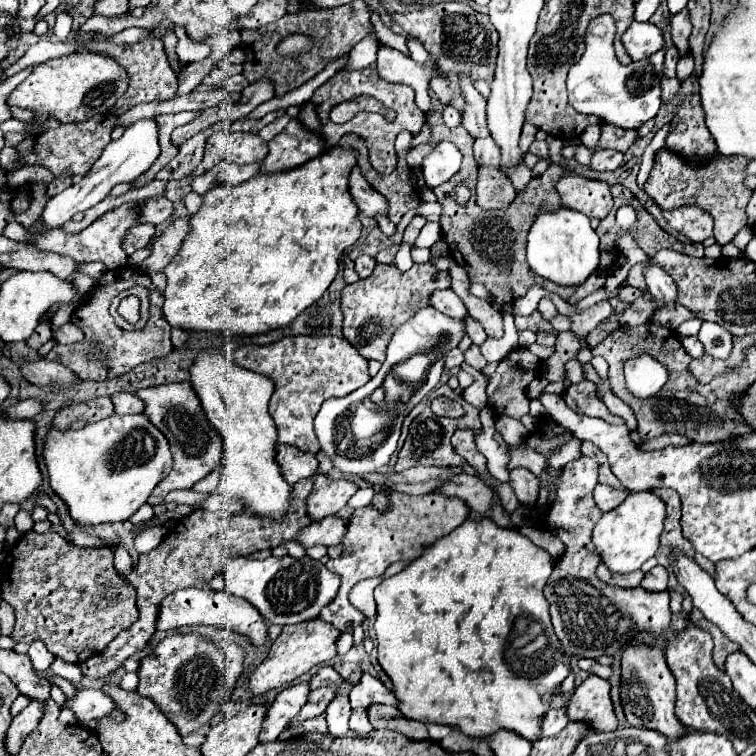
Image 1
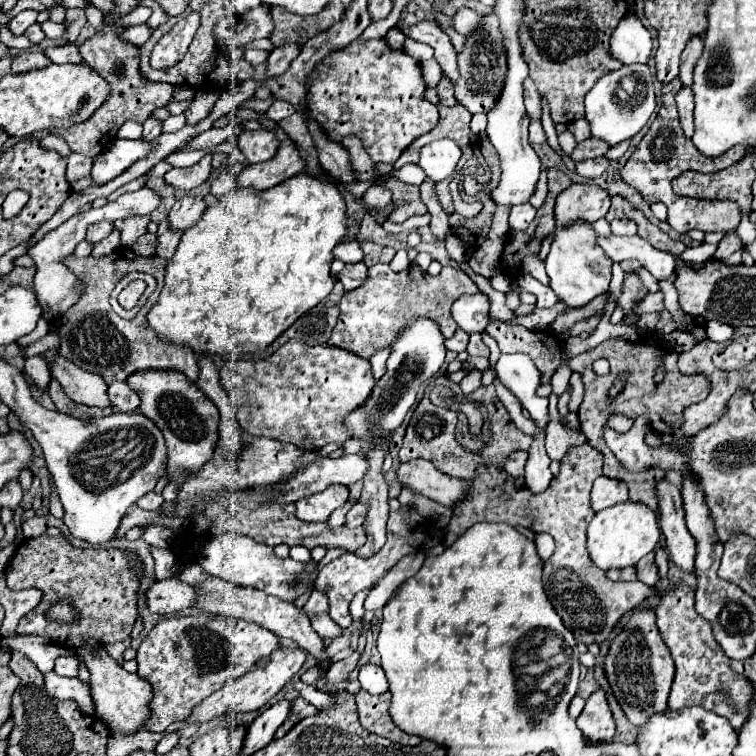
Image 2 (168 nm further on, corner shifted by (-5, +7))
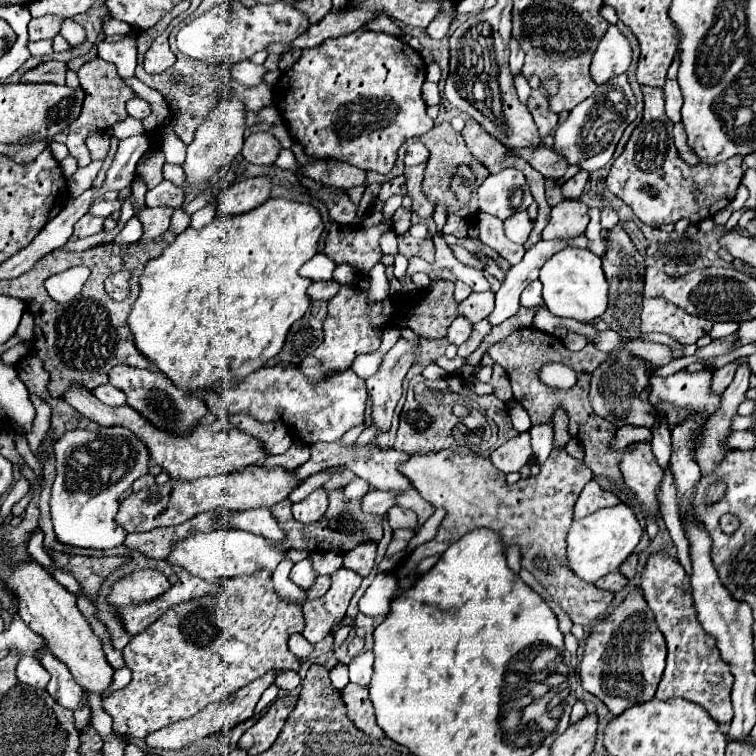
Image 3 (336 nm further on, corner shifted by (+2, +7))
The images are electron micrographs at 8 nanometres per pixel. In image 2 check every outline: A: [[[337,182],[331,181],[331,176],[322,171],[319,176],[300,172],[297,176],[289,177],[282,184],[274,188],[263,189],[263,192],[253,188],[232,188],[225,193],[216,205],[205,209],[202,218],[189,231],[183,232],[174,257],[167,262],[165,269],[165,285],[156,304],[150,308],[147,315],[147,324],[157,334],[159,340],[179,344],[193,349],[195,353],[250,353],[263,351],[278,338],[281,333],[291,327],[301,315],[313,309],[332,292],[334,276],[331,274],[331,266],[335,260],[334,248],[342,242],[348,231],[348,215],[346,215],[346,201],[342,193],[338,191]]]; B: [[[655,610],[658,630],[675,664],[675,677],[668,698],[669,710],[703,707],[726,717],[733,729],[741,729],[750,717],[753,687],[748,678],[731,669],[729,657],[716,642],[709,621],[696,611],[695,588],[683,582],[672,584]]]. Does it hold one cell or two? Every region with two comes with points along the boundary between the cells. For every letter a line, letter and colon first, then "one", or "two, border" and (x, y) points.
A: one
B: one

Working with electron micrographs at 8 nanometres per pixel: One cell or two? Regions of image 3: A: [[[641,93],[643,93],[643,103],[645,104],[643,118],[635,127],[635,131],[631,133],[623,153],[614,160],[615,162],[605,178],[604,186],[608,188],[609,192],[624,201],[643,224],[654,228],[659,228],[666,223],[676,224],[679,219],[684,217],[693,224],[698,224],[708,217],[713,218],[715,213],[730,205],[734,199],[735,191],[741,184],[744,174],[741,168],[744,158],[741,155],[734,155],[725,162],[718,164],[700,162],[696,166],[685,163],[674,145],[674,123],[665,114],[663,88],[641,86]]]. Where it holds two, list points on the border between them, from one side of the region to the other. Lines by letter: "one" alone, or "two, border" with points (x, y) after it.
A: one

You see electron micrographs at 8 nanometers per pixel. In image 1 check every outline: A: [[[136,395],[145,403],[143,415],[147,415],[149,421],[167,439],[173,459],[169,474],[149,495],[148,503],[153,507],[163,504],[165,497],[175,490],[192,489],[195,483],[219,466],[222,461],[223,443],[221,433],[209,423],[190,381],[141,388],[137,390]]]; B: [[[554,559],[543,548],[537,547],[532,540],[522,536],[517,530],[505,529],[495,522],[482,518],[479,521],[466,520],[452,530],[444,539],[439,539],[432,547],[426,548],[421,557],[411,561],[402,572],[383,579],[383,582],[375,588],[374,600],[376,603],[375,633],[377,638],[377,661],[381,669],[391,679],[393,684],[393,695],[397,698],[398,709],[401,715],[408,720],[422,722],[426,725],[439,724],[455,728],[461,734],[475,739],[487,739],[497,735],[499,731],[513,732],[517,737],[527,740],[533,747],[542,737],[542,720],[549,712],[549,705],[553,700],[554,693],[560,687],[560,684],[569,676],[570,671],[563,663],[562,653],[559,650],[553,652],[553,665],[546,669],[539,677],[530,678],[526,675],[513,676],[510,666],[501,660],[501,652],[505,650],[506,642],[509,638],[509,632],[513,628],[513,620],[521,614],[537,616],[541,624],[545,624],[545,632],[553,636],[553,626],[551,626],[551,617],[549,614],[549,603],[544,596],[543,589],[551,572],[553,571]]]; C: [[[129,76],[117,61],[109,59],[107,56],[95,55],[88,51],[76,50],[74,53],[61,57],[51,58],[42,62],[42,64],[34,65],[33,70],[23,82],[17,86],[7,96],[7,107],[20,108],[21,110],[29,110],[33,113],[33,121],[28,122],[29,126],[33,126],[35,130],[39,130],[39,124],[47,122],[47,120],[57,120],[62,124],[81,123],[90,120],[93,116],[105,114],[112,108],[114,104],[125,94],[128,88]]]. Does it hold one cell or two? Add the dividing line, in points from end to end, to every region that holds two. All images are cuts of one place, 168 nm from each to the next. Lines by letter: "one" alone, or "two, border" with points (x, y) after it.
A: one
B: one
C: one

